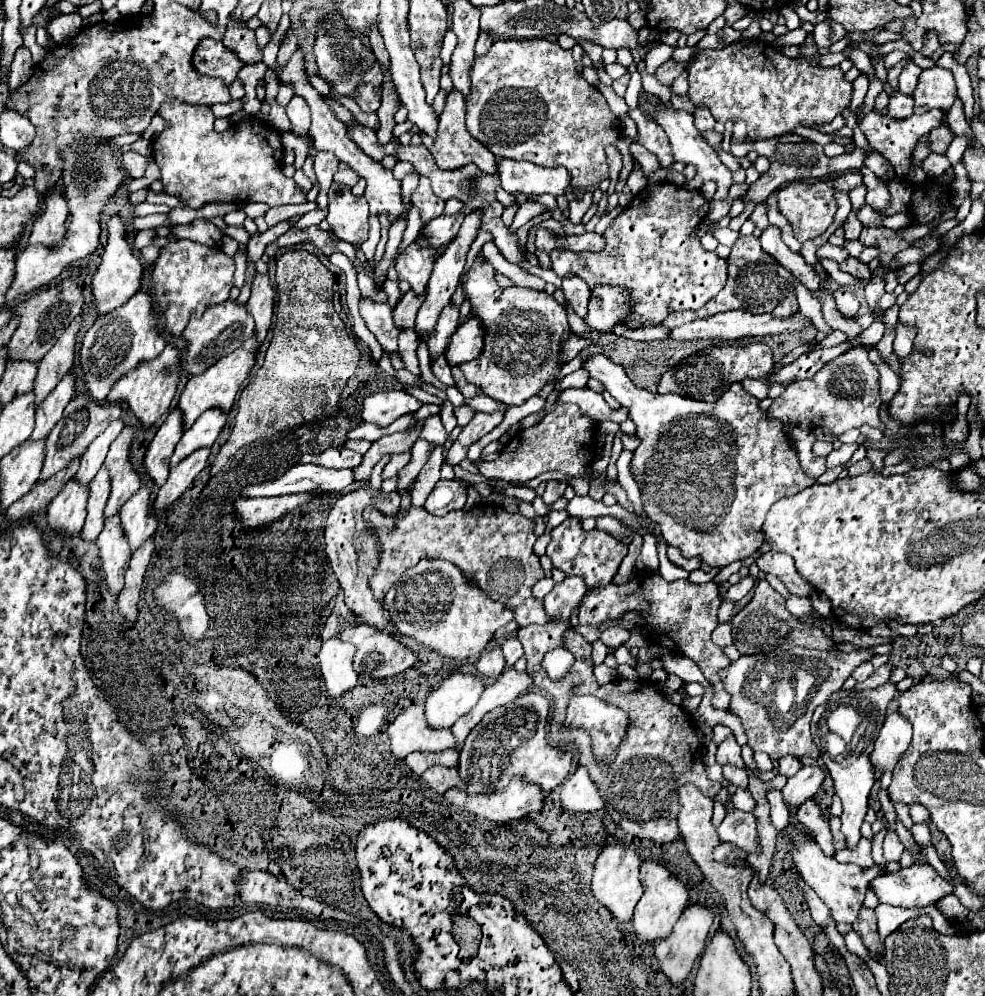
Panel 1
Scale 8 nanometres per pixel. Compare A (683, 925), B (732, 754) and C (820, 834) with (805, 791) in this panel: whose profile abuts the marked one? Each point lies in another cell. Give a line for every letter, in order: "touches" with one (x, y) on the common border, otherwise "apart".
A: apart
B: apart
C: touches (805, 801)

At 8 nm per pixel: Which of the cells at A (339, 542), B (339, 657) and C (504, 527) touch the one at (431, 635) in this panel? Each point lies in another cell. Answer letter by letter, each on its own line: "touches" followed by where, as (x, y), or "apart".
A: touches (386, 614)
B: apart
C: touches (465, 577)

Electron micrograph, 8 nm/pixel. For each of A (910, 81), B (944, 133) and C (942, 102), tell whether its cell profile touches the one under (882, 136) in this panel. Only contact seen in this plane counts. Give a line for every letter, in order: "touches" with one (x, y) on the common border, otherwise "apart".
A: apart
B: touches (936, 127)
C: touches (929, 110)

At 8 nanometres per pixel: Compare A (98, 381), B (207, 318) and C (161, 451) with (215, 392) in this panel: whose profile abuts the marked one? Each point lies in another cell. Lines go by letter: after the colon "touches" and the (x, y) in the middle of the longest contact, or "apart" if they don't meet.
A: apart
B: touches (222, 357)
C: touches (182, 418)

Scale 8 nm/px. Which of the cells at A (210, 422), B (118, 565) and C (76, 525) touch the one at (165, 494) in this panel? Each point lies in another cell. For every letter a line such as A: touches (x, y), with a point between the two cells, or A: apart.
A: touches (187, 455)
B: apart
C: apart

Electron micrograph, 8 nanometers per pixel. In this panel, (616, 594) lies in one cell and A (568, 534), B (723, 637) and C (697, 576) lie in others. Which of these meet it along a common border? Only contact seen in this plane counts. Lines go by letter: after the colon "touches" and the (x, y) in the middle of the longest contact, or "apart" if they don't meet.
A: touches (602, 587)
B: touches (711, 638)
C: touches (698, 583)

